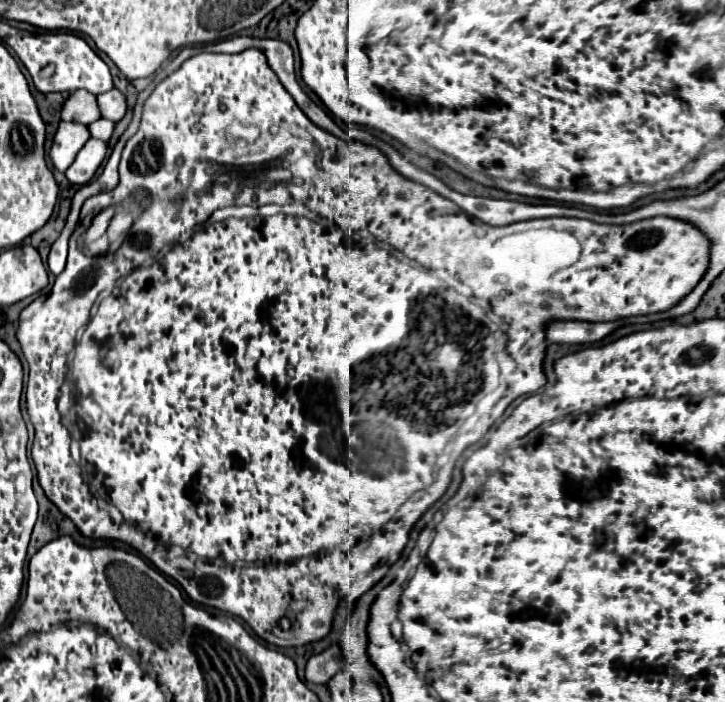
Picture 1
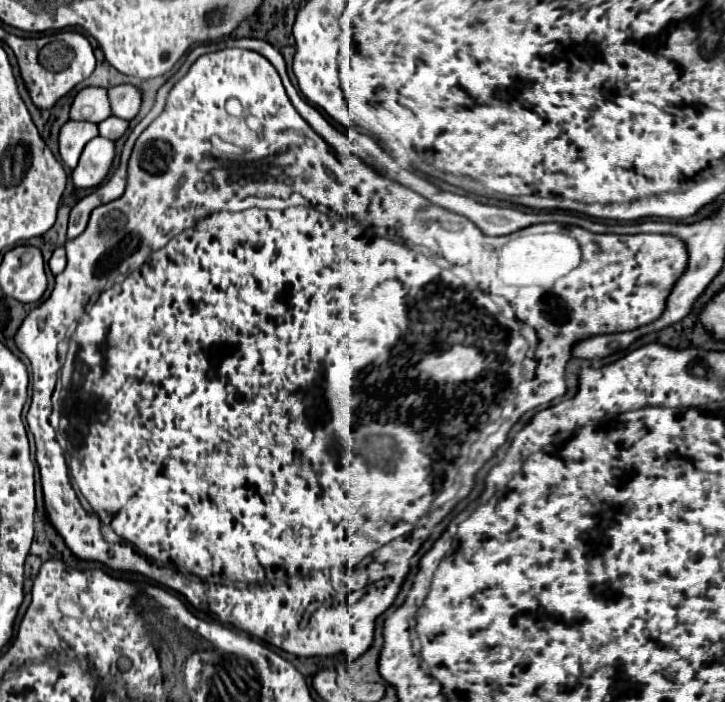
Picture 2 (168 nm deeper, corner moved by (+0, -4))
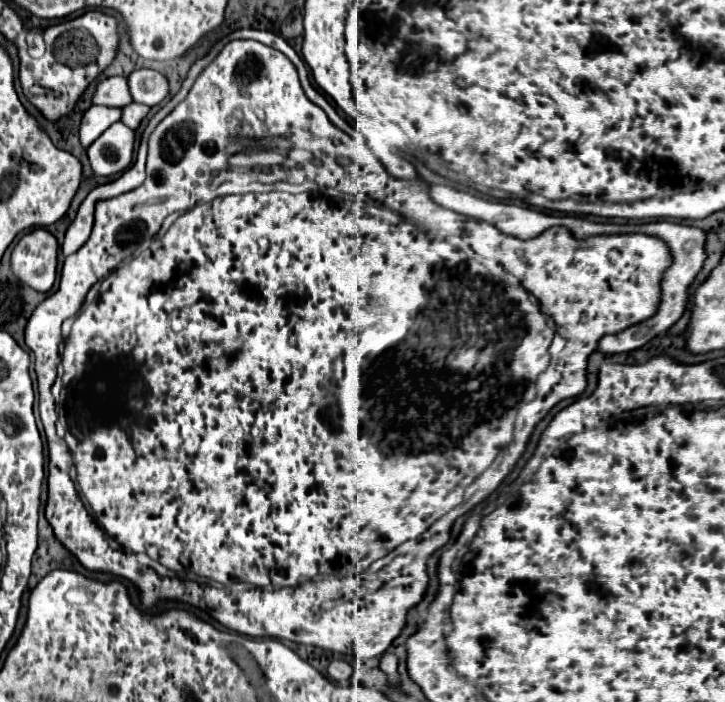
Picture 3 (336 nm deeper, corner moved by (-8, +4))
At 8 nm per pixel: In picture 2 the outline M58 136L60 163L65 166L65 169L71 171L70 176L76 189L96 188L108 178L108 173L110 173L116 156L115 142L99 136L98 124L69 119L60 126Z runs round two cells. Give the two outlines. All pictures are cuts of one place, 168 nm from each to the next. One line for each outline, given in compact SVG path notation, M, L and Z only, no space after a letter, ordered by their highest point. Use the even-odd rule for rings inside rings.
M68 120L60 126L58 148L62 165L71 171L77 167L80 155L91 139L99 136L98 124Z
M95 137L86 143L77 167L74 167L70 176L76 189L90 189L102 184L115 158L115 142L105 137Z

